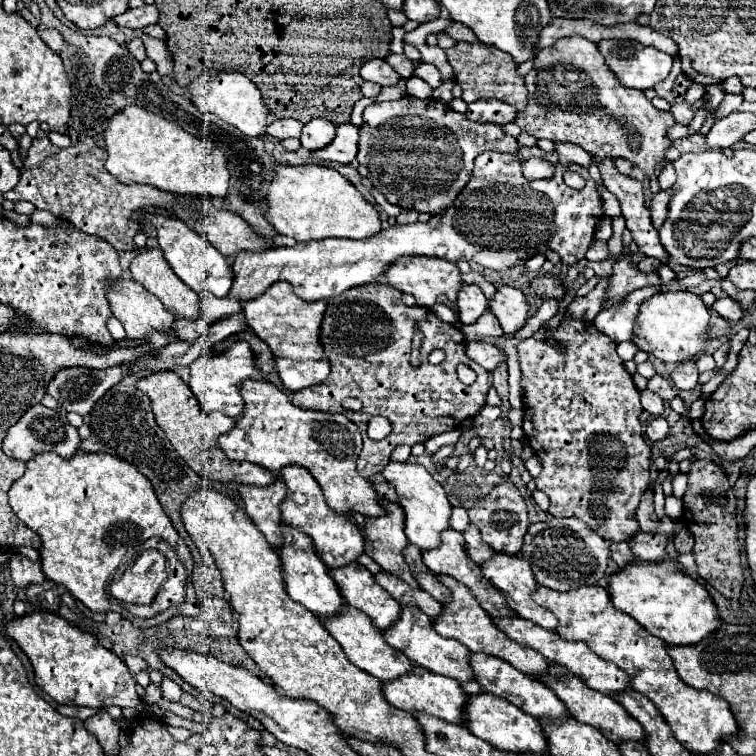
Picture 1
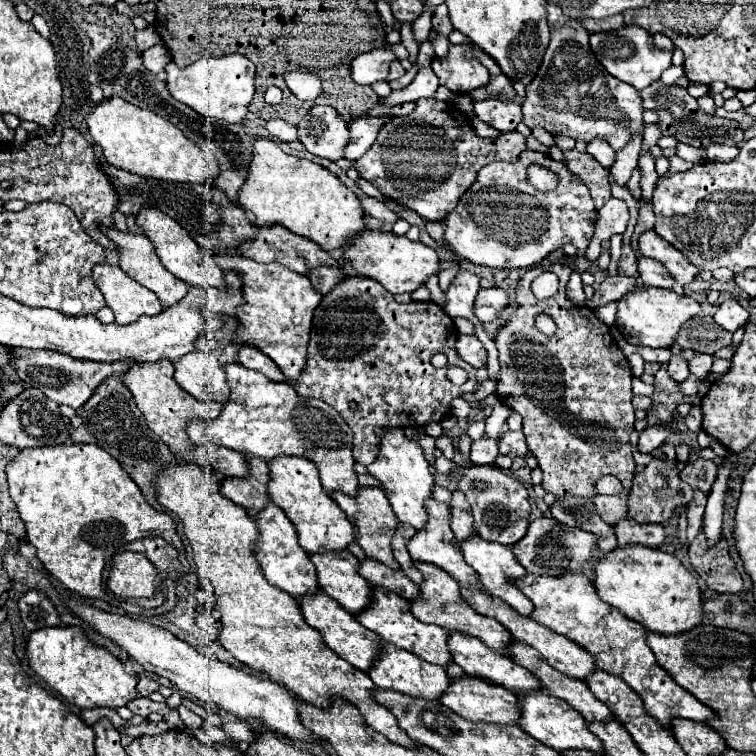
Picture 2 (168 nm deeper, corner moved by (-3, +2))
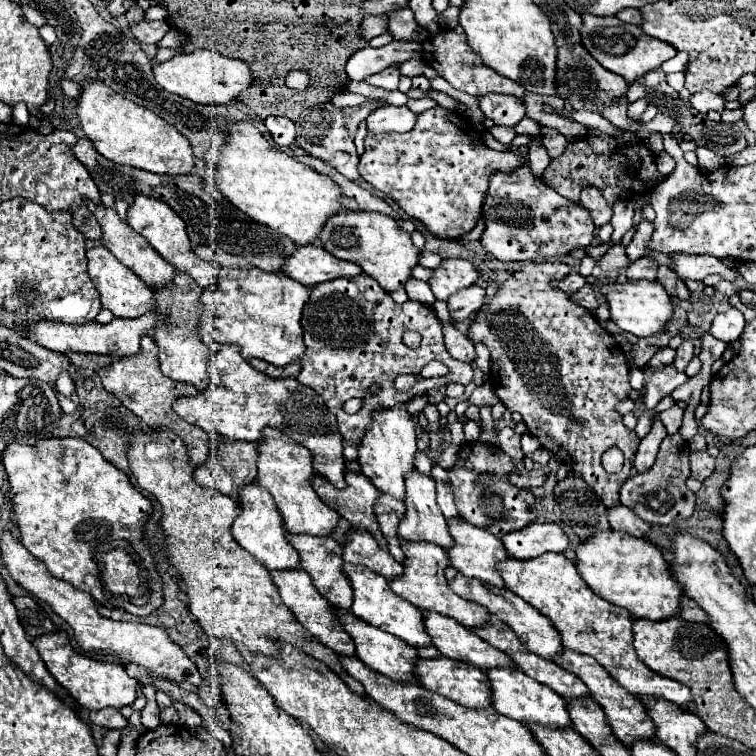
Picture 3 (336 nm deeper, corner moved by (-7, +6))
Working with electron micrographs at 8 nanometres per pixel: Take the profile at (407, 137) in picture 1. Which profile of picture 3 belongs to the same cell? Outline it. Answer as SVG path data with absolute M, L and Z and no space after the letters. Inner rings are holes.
M437 104L417 116L413 130L393 136L393 140L365 140L359 174L373 188L395 200L409 216L421 220L429 232L457 240L477 224L491 172L511 170L521 162L519 152L495 152L485 146L473 124L459 112Z

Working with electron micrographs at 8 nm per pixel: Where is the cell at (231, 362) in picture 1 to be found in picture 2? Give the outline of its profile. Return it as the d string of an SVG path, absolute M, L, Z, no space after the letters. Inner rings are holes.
M225 316L225 324L223 328L219 330L205 330L197 342L195 342L195 350L181 356L173 366L175 366L175 372L173 372L173 378L175 382L185 390L189 392L191 396L203 400L203 402L219 402L219 404L225 404L229 400L229 386L227 386L227 380L225 380L225 370L223 366L229 364L229 362L235 362L237 358L237 352L239 352L239 346L235 342L231 342L231 336L237 332L239 328L239 322L233 318L233 316Z

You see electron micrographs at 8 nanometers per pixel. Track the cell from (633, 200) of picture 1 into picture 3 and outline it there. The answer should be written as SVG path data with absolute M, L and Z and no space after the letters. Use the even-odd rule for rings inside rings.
M669 254L671 266L677 272L677 276L681 280L703 280L707 274L721 274L725 280L733 282L739 274L731 268L727 268L719 258L713 258L709 254L701 254L701 256L689 256L689 254Z

